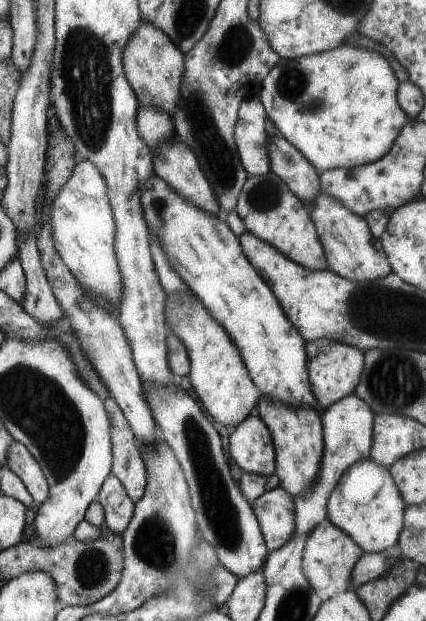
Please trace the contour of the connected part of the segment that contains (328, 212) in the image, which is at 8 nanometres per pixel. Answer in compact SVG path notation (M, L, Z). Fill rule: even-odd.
M325 193L315 199L315 205L309 213L311 213L313 227L317 231L317 239L323 247L327 271L351 283L375 283L377 279L383 279L391 273L383 247L379 239L369 233L369 227L363 221L363 217L353 215L351 211L335 203L335 199L329 199L329 195Z

